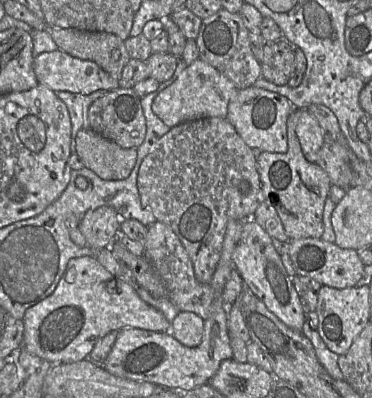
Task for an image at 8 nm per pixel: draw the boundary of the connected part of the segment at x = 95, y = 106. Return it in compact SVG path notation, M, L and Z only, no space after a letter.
M116 88L96 99L88 108L86 126L122 148L137 149L144 141L146 122L140 98L132 88Z

